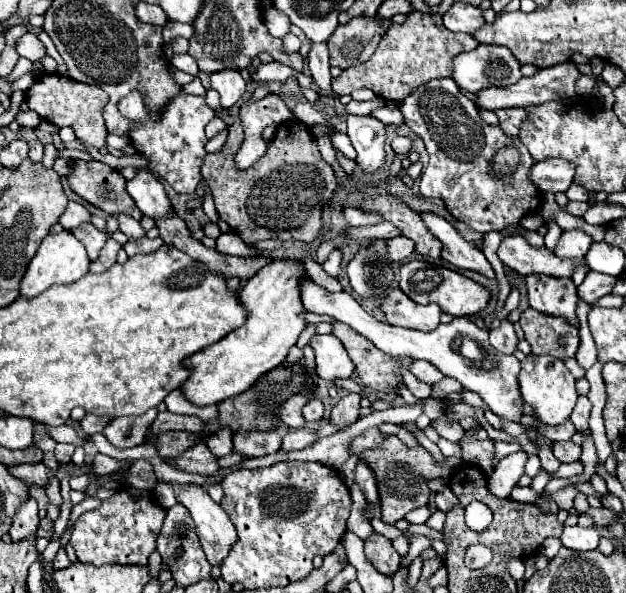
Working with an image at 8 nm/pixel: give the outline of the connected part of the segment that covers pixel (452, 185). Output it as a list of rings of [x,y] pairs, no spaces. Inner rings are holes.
[[[438,78],[422,84],[402,100],[400,110],[406,118],[406,126],[424,140],[430,154],[430,162],[420,176],[420,194],[444,200],[448,212],[456,220],[486,234],[490,230],[502,230],[518,224],[524,214],[540,206],[542,196],[530,180],[534,158],[528,148],[518,136],[508,136],[500,126],[486,124],[480,118],[476,104],[458,90],[452,78]],[[502,146],[518,146],[522,154],[522,166],[514,176],[504,178],[504,184],[488,174],[492,156]]]

